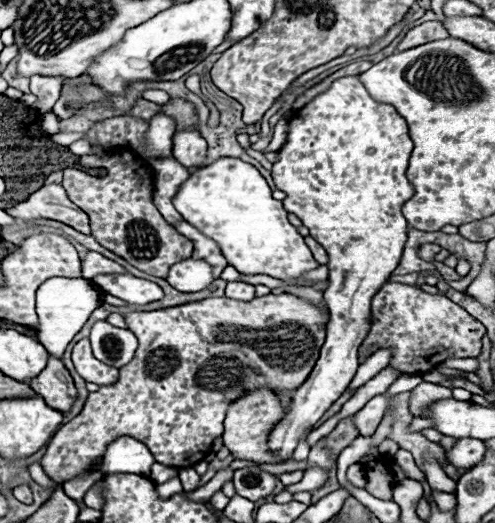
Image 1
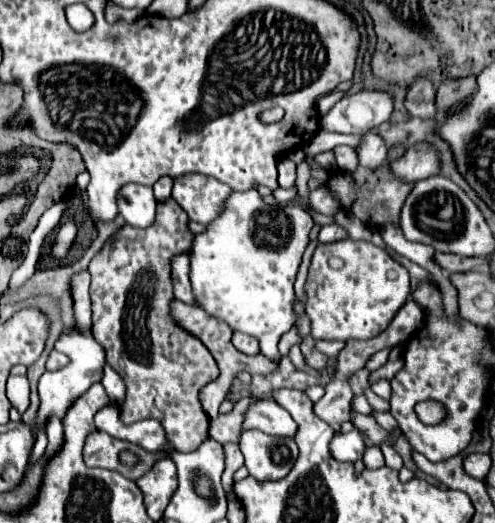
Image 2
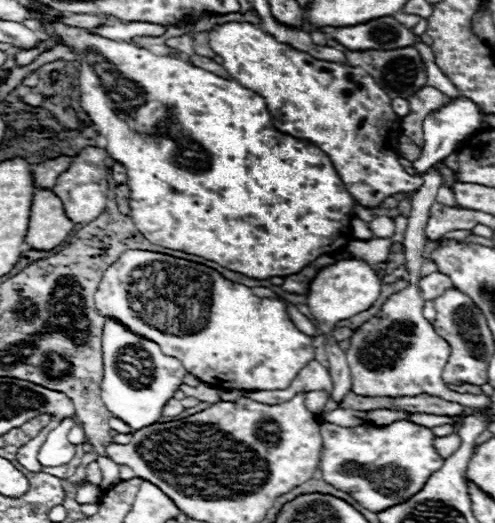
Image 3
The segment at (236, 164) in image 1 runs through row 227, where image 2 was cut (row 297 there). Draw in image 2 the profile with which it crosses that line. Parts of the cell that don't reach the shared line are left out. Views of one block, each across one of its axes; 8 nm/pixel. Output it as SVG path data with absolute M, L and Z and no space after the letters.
M258 190L232 192L222 212L212 220L202 234L196 234L190 246L190 284L192 294L202 310L226 322L234 332L244 332L260 342L260 352L268 358L280 358L278 340L296 322L292 314L294 280L302 254L308 246L308 234L314 222L302 208L294 206L268 206Z

